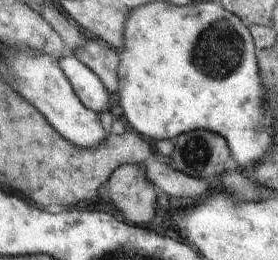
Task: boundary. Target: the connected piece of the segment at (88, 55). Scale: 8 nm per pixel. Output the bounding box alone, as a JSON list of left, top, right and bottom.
[73,39,119,92]

